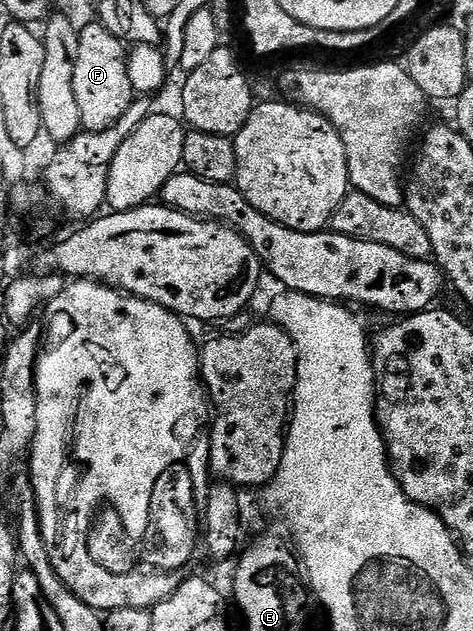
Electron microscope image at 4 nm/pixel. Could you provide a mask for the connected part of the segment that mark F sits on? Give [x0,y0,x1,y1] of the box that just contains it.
[75,22,135,132]

